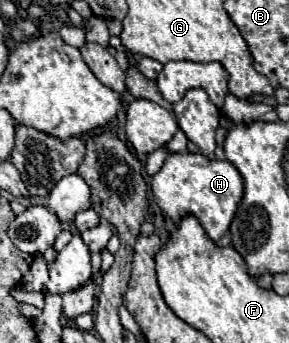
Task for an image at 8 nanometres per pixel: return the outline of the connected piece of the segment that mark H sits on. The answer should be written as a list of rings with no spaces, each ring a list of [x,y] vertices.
[[[169,154],[163,168],[151,178],[153,202],[161,208],[163,216],[175,226],[183,216],[195,216],[205,234],[217,242],[227,230],[235,216],[235,210],[243,198],[243,178],[229,160],[209,160],[203,154]]]

